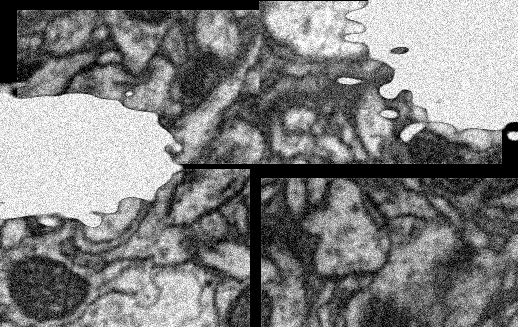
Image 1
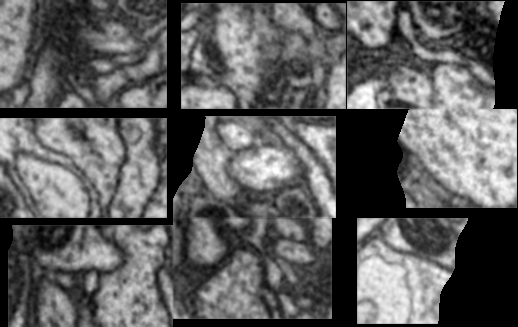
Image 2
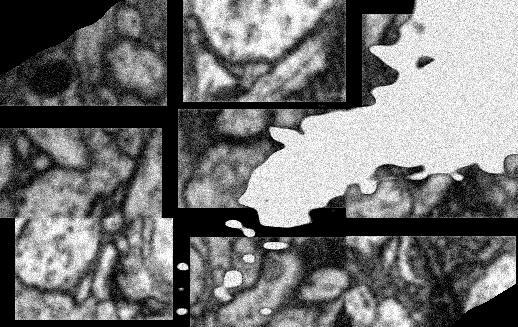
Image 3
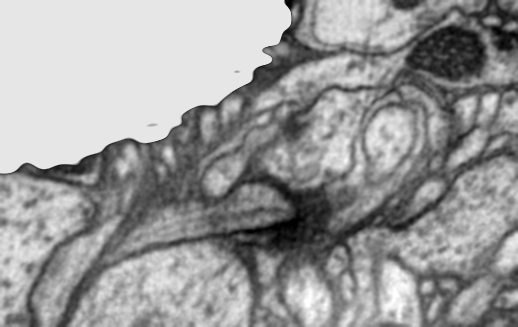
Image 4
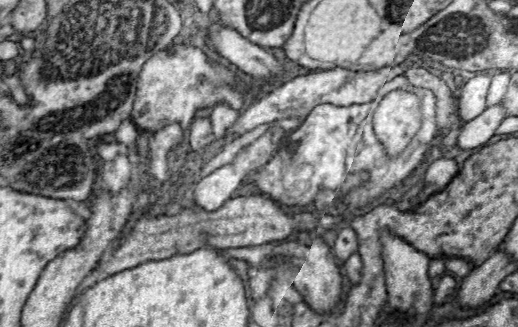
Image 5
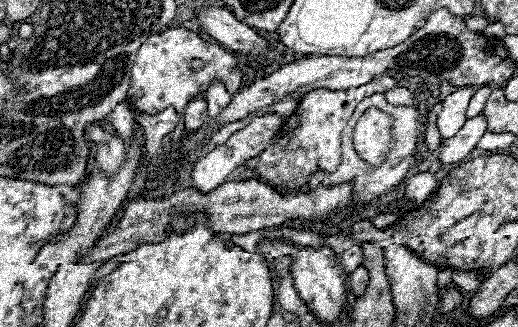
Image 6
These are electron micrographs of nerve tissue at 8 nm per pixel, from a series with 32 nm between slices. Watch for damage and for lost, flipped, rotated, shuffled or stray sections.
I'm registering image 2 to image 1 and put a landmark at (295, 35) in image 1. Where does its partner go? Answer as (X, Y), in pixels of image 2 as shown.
(511, 181)

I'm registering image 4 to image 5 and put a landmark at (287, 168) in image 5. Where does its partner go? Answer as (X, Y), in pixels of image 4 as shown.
(295, 152)

